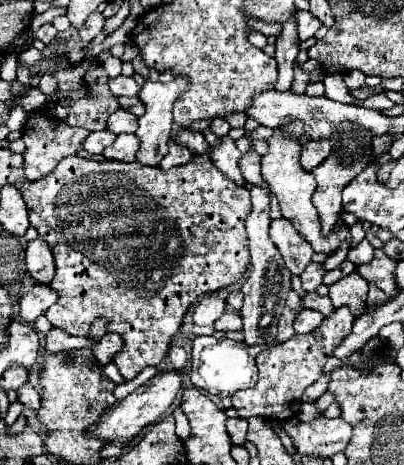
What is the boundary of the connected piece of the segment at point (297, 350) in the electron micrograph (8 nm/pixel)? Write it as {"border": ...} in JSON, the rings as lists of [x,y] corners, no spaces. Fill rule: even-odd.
{"border":[[[347,307],[335,309],[319,329],[307,333],[307,335],[293,335],[283,345],[263,349],[257,355],[257,367],[259,367],[259,383],[251,389],[237,391],[231,401],[233,409],[243,419],[251,417],[263,417],[263,419],[293,419],[299,413],[301,407],[301,395],[303,391],[315,383],[323,375],[323,367],[329,357],[333,357],[333,349],[351,333],[353,327],[353,315]]]}

